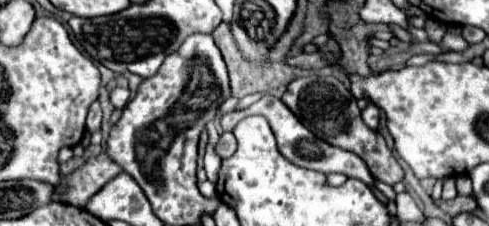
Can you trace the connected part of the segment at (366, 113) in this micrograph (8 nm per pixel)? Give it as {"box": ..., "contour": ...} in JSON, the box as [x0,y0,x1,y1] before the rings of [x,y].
{"box":[362,104,380,128],"contour":[[[368,104],[366,110],[362,110],[362,120],[370,126],[370,128],[378,128],[378,122],[380,122],[380,112],[374,104]]]}

